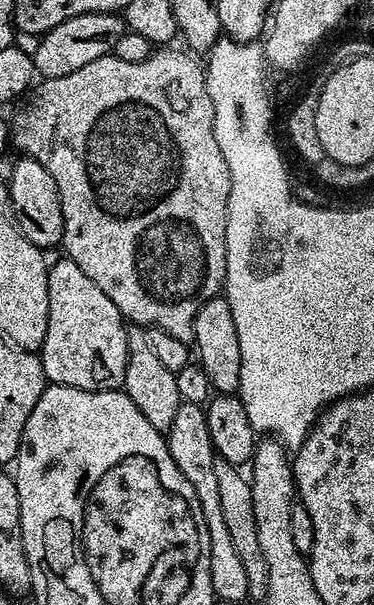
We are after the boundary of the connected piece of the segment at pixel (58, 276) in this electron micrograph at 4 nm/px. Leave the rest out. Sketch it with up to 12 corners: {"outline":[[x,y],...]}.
{"outline":[[65,256],[48,269],[47,383],[119,389],[127,323]]}

